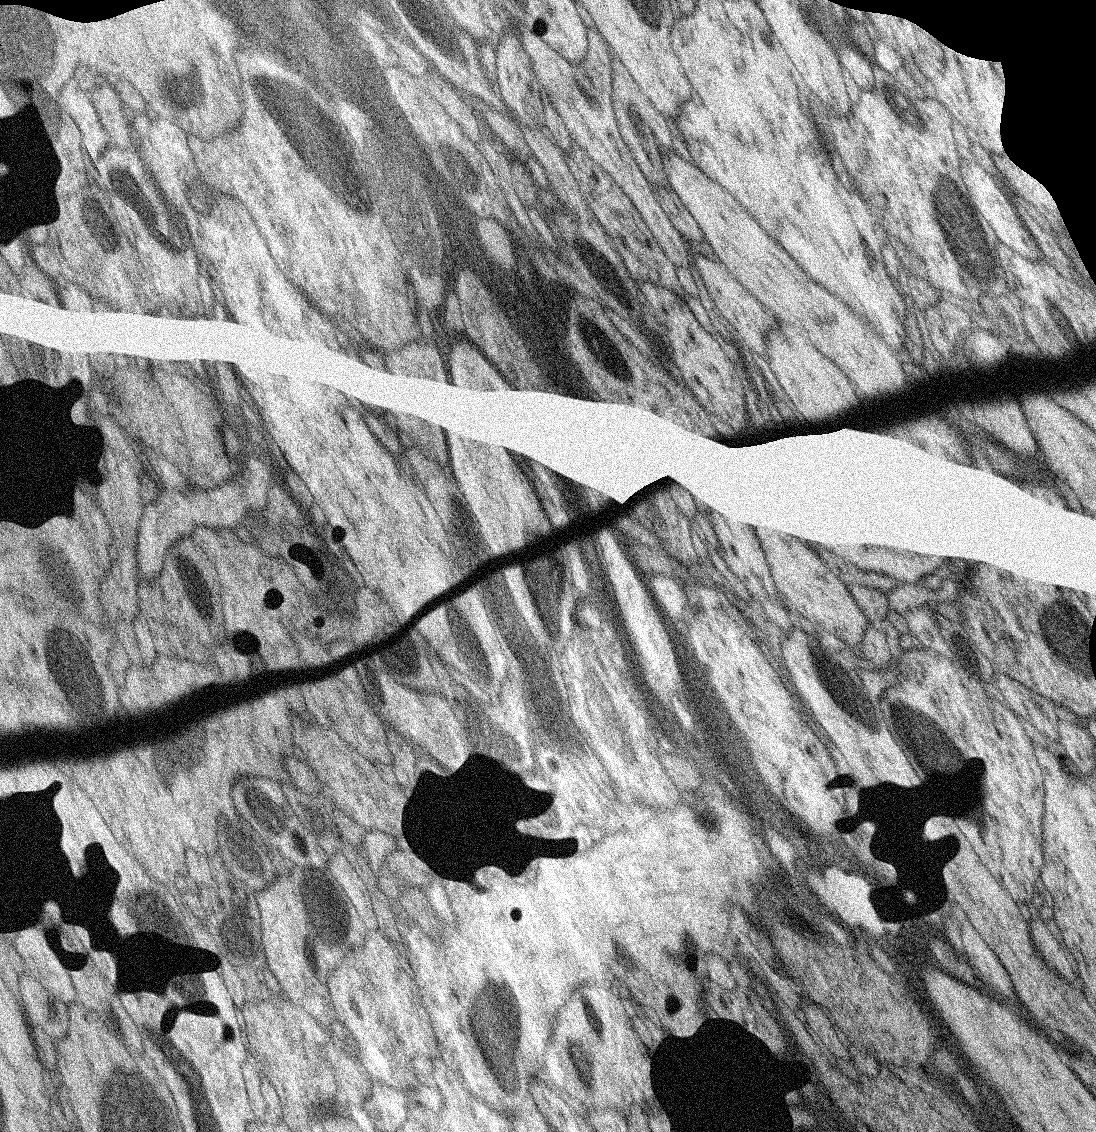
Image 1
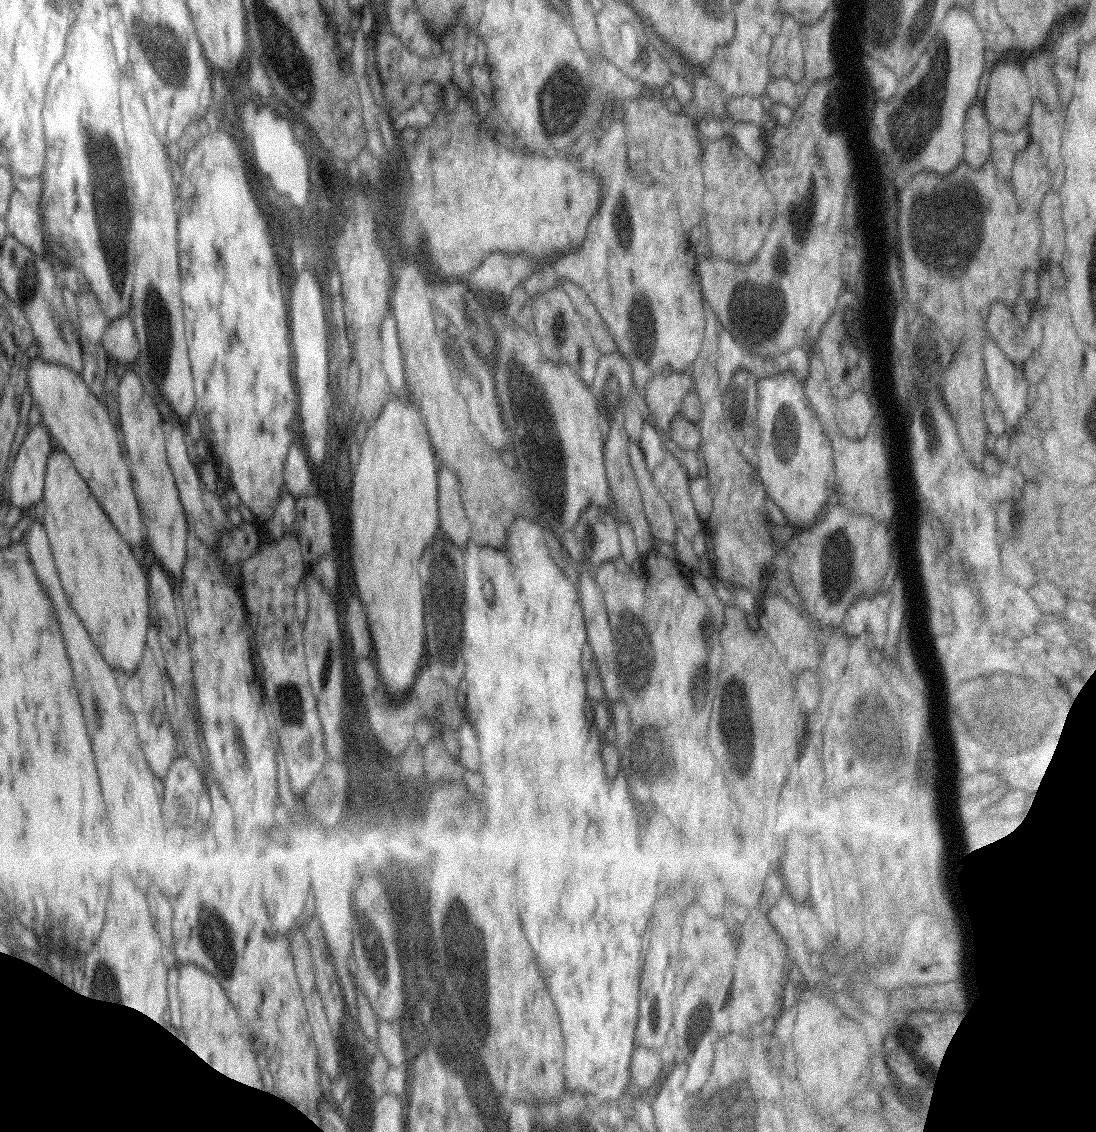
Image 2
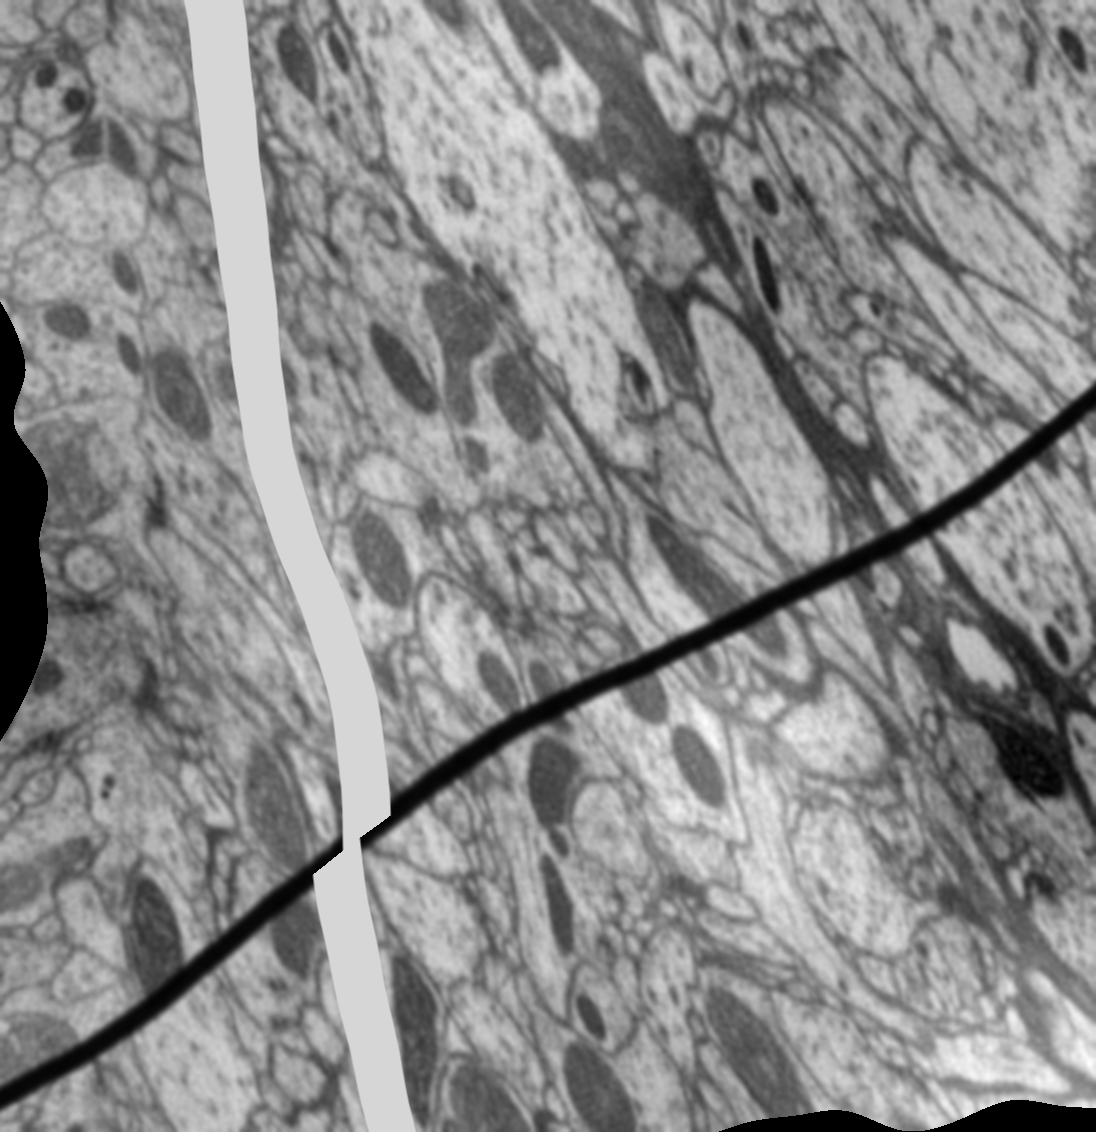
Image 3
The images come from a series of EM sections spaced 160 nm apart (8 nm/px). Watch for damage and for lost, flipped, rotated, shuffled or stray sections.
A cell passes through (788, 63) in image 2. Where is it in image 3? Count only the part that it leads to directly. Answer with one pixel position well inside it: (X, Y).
(624, 969)

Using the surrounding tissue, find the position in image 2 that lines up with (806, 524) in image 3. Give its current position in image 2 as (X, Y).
(394, 398)

